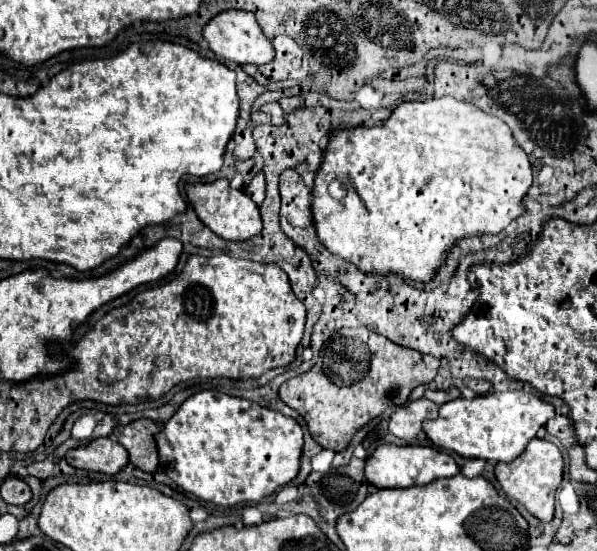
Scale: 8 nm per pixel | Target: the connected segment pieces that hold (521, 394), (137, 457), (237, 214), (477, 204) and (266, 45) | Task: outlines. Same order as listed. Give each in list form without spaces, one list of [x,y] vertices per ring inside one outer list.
[[[502,391],[486,393],[474,399],[454,399],[440,407],[440,415],[434,421],[424,421],[424,433],[428,439],[448,451],[466,459],[484,459],[490,463],[516,459],[536,431],[556,415],[554,407],[534,393],[526,391]]]
[[[138,419],[128,425],[118,425],[114,429],[116,441],[128,451],[130,463],[146,473],[154,473],[158,469],[158,449],[154,435],[158,425],[152,419]]]
[[[218,179],[214,183],[186,185],[186,195],[194,211],[198,213],[198,219],[226,241],[244,241],[258,235],[262,229],[258,205],[242,189],[232,189],[228,179]]]
[[[434,97],[434,99],[426,99],[426,101],[404,101],[392,111],[390,119],[382,127],[372,127],[372,129],[356,127],[356,129],[334,131],[330,139],[332,141],[328,143],[328,147],[324,151],[324,163],[318,169],[316,179],[314,179],[312,221],[316,227],[318,241],[336,257],[342,257],[348,263],[356,265],[360,269],[360,273],[378,273],[378,275],[396,273],[410,281],[430,283],[436,277],[436,273],[440,271],[440,267],[446,263],[446,257],[448,257],[448,251],[452,249],[452,245],[456,245],[458,241],[462,241],[466,237],[498,235],[500,231],[506,229],[506,225],[512,219],[516,219],[524,213],[522,199],[532,185],[530,161],[528,161],[526,153],[522,151],[522,147],[518,147],[514,143],[512,131],[504,121],[500,121],[496,115],[484,113],[482,109],[478,109],[476,105],[472,105],[468,101],[458,101],[452,97],[442,97],[442,99]]]
[[[230,9],[230,11],[222,11],[216,17],[212,17],[208,21],[208,25],[204,27],[204,39],[208,41],[210,49],[214,51],[216,57],[234,61],[238,65],[246,65],[246,63],[254,63],[254,65],[264,65],[270,63],[274,57],[274,49],[272,43],[264,37],[260,25],[256,23],[254,15],[248,11],[238,11],[238,9]]]

